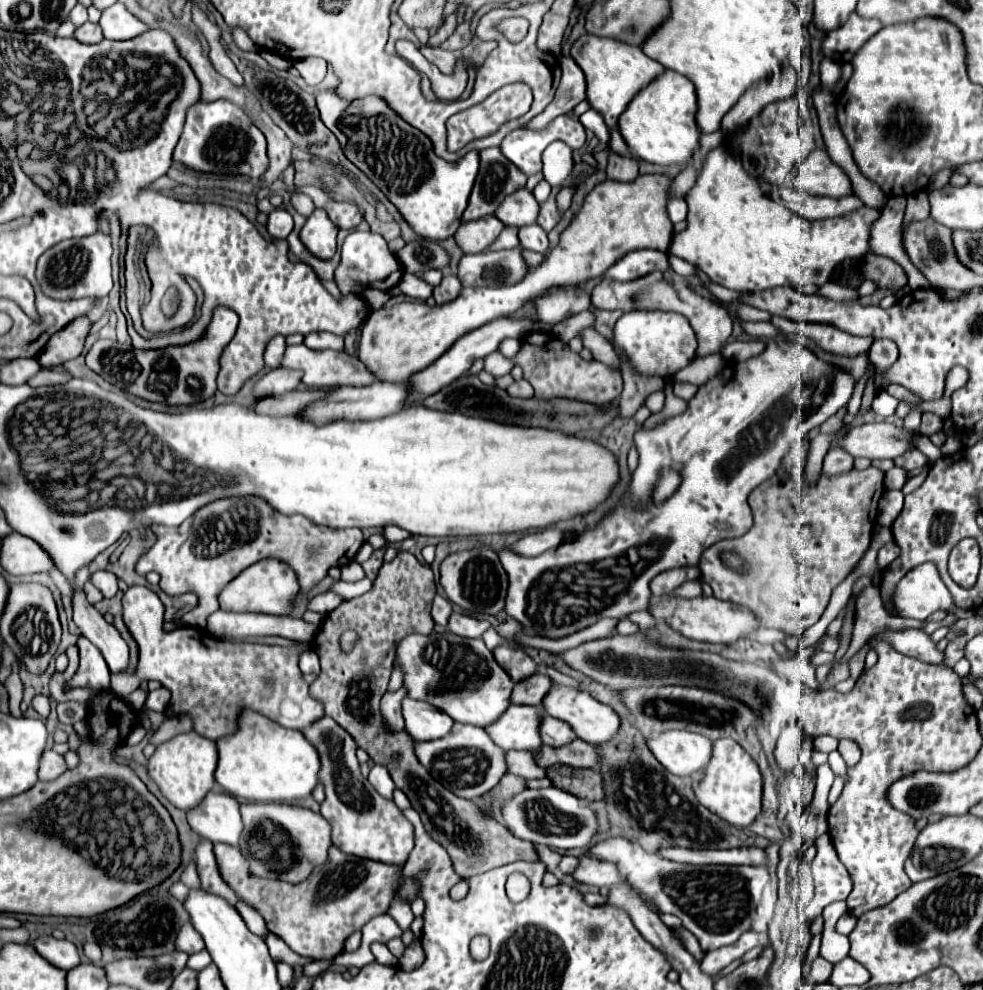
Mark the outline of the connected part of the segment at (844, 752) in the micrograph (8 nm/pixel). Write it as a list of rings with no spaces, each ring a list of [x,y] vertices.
[[[842,739],[840,745],[838,745],[838,751],[844,757],[844,761],[846,761],[848,767],[852,767],[852,765],[856,765],[860,761],[860,747],[852,739]]]

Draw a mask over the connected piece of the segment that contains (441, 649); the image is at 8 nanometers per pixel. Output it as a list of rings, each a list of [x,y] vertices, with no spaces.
[[[450,631],[438,635],[408,635],[398,643],[396,659],[404,667],[408,697],[446,711],[458,723],[488,727],[510,707],[514,681],[502,671],[482,639],[466,639]]]

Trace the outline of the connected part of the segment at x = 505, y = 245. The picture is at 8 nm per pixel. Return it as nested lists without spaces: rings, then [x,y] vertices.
[[[504,227],[504,231],[498,237],[498,241],[490,249],[516,249],[516,247],[520,247],[520,243],[518,243],[518,229]]]

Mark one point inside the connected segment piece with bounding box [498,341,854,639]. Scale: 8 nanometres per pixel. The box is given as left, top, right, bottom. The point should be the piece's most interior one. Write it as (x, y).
(727, 442)

